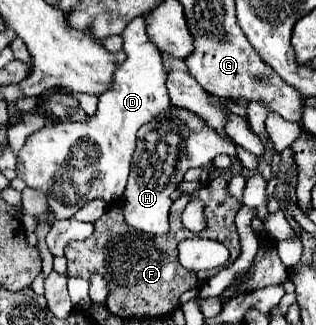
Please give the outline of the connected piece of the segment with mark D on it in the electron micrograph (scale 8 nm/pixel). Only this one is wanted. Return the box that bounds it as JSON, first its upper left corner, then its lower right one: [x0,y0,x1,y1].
[17,18,173,224]

